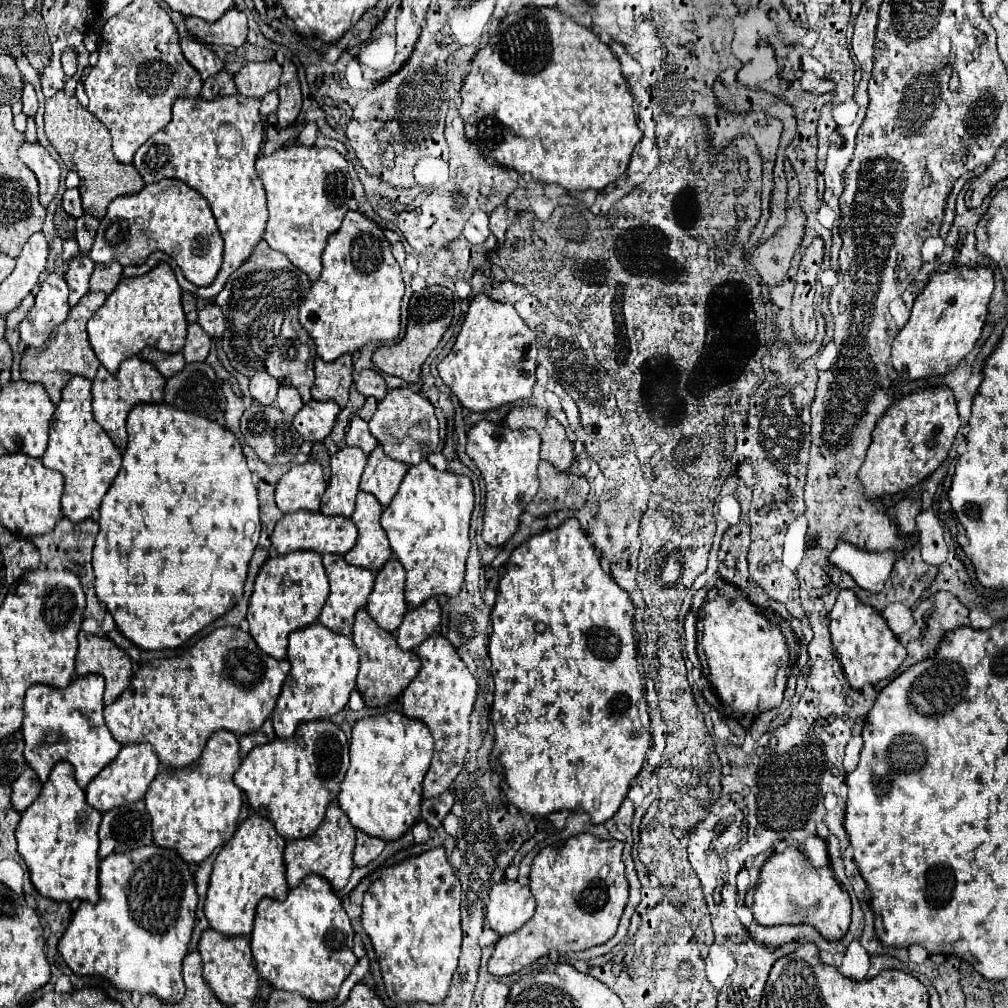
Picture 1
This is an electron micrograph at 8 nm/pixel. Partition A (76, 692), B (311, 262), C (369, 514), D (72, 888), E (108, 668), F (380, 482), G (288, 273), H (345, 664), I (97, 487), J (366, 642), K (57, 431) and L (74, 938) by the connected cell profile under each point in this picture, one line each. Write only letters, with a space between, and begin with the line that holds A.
A
B
C
D
E
F
G
H
I K
J
L

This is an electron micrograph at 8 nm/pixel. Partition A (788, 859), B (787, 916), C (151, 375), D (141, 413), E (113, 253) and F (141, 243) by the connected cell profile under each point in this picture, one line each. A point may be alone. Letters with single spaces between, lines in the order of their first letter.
A B
C
D
E F

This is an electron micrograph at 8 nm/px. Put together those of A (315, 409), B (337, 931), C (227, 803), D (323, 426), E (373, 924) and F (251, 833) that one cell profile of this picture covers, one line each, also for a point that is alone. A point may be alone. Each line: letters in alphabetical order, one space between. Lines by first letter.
A D
B
C
E
F

